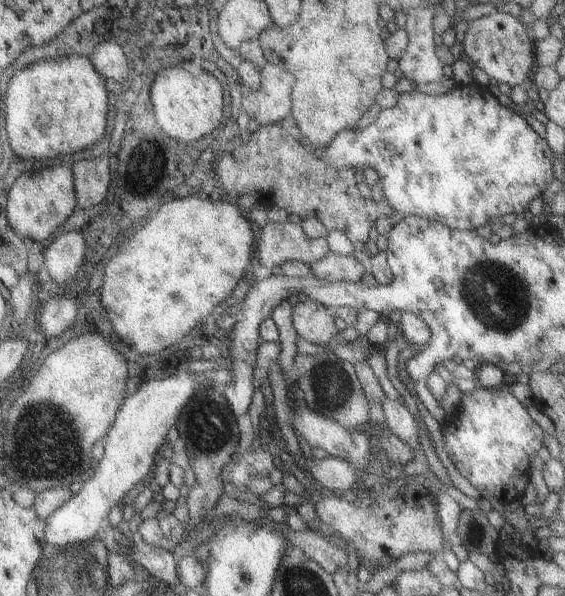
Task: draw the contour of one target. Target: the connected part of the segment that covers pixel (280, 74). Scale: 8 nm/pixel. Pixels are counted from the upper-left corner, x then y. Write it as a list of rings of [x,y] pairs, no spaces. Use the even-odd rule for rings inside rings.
[[[266,63],[259,70],[259,85],[256,90],[249,91],[252,104],[252,118],[260,127],[278,124],[291,108],[291,88],[294,75],[288,74],[278,65]]]

